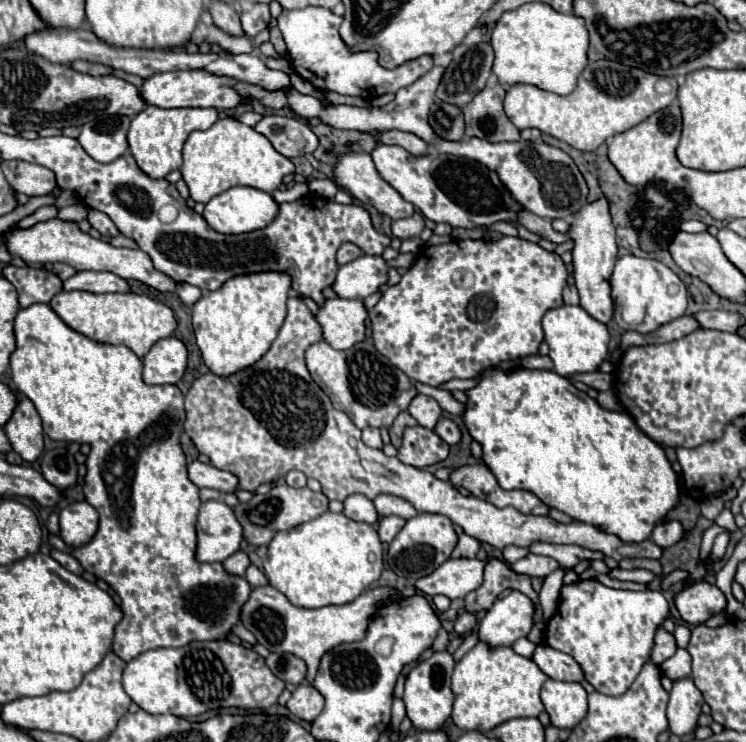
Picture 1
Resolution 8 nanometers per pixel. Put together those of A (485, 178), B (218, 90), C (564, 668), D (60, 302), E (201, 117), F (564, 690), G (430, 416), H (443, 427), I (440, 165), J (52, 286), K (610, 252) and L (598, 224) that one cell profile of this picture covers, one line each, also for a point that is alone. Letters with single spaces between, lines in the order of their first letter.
A I
B
C
D
E
F
G
H
J
K L

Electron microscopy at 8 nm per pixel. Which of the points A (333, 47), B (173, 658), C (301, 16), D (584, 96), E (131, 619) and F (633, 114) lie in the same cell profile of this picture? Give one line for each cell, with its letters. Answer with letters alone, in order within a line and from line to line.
A C
B
D F
E

